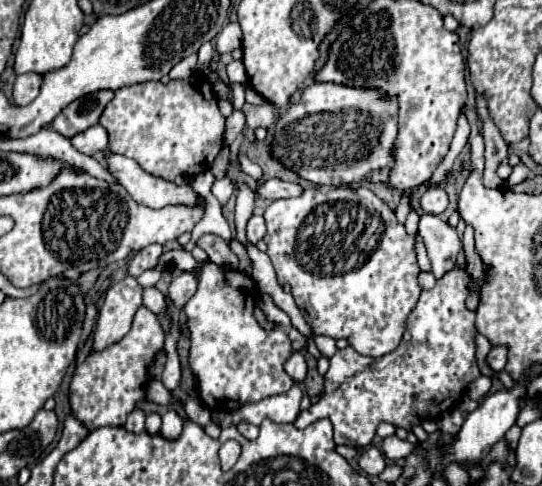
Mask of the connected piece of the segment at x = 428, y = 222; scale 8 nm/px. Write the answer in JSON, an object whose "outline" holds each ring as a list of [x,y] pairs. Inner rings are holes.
{"outline":[[[423,213],[419,219],[419,235],[425,241],[431,271],[437,279],[457,265],[461,239],[447,221],[443,221],[439,215]]]}

